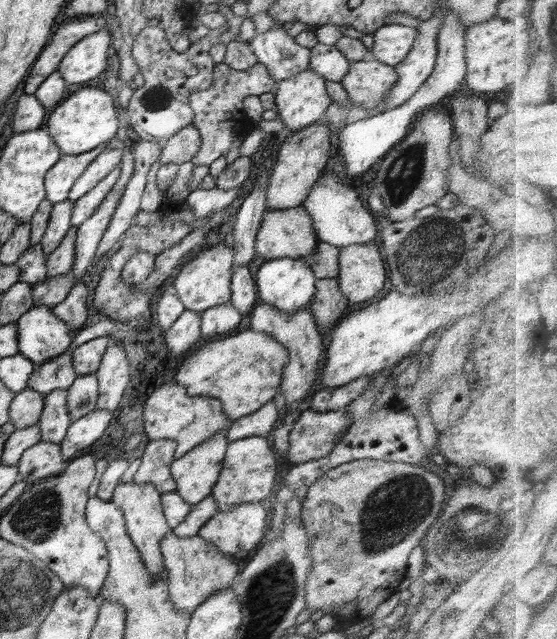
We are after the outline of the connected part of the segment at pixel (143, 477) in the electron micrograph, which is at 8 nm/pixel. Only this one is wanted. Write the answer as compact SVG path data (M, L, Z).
M168 439L149 441L140 453L140 466L133 482L136 485L151 484L161 493L174 492L176 481L171 475L171 464L175 461L177 442Z

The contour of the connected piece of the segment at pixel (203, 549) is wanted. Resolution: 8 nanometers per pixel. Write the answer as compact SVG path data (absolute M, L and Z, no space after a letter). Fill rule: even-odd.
M172 530L172 533L164 535L160 541L160 550L163 556L164 570L168 573L166 580L169 586L170 602L176 610L184 610L185 613L192 614L204 602L204 599L210 598L212 594L216 594L216 591L232 586L234 578L238 574L236 560L225 555L220 549L217 549L217 546L209 545L209 542L200 535L182 538L177 537Z

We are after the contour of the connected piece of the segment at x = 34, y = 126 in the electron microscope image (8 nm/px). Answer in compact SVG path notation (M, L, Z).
M28 93L22 94L16 102L10 126L14 133L29 132L42 128L46 118L46 108L38 102L38 98Z

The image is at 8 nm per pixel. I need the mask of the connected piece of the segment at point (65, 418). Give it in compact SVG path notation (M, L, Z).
M56 389L43 398L44 408L37 422L42 441L61 443L72 423L67 409L67 390Z

